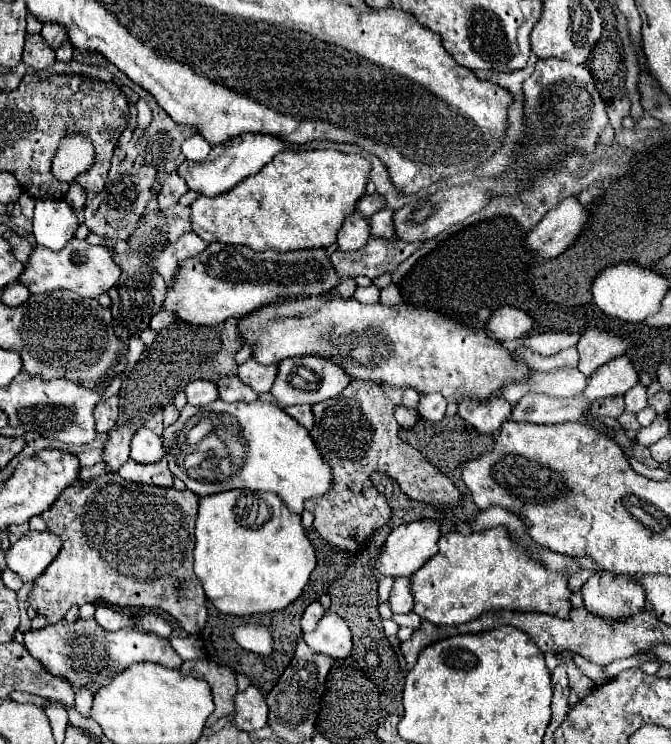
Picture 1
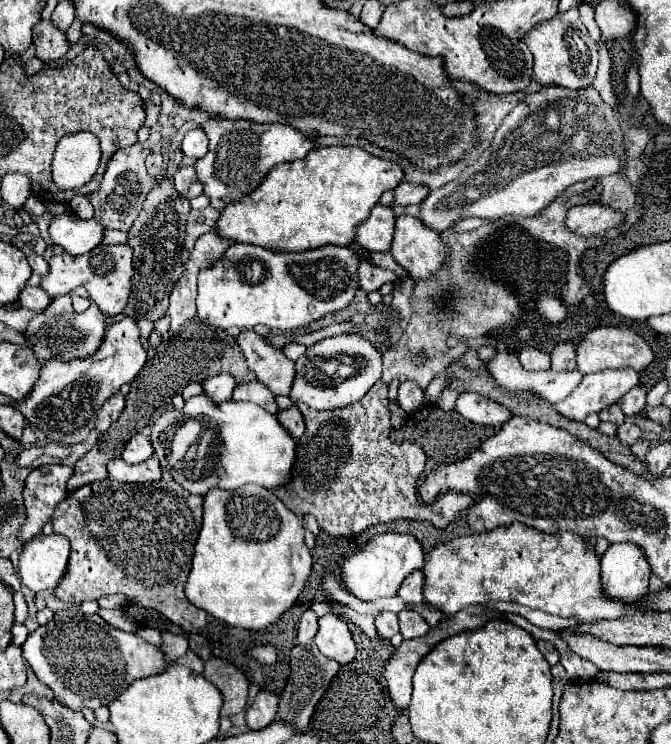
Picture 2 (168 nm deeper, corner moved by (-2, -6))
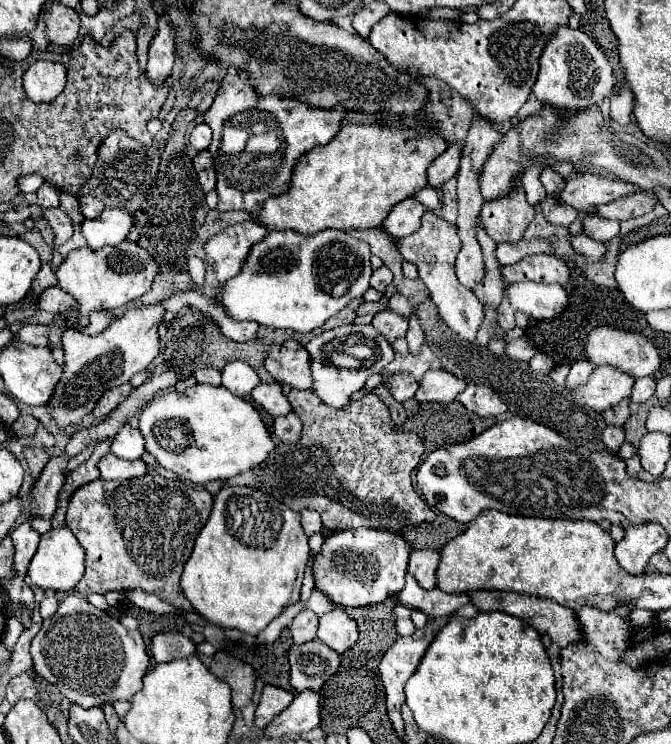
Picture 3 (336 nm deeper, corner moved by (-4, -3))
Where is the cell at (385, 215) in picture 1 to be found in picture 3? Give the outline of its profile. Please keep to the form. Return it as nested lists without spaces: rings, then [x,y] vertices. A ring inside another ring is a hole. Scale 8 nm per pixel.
[[[430,210],[422,216],[422,226],[418,232],[398,240],[398,250],[400,250],[402,258],[408,262],[414,262],[418,266],[420,278],[426,284],[426,288],[430,290],[430,298],[438,306],[440,316],[448,324],[448,328],[454,330],[464,340],[474,340],[476,332],[482,324],[484,310],[482,310],[482,304],[478,302],[478,298],[468,288],[458,284],[458,278],[454,272],[454,260],[456,260],[456,254],[460,252],[460,248],[462,248],[462,242],[458,238],[458,226],[446,222],[444,218],[436,216]]]

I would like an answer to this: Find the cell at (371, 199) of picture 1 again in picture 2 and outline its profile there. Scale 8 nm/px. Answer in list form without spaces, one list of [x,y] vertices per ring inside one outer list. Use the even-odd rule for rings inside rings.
[[[400,183],[394,189],[394,205],[418,205],[428,195],[428,189],[422,185]]]

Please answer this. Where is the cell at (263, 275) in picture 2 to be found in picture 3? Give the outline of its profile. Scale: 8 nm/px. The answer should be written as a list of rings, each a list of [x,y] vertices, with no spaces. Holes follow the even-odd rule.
[[[272,230],[264,242],[252,248],[240,276],[222,286],[218,302],[222,302],[236,320],[256,320],[272,328],[290,328],[296,332],[312,332],[322,326],[330,316],[340,312],[352,298],[360,298],[368,290],[370,246],[342,230],[322,230],[316,234],[300,234],[294,230]]]

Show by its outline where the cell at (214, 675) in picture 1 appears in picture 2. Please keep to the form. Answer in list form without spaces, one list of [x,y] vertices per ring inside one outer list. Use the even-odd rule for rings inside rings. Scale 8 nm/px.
[[[210,659],[204,663],[202,671],[204,679],[208,679],[212,685],[218,687],[218,691],[224,697],[224,705],[220,715],[232,717],[246,709],[246,697],[248,697],[248,679],[242,671],[238,671],[234,665],[226,661]]]

